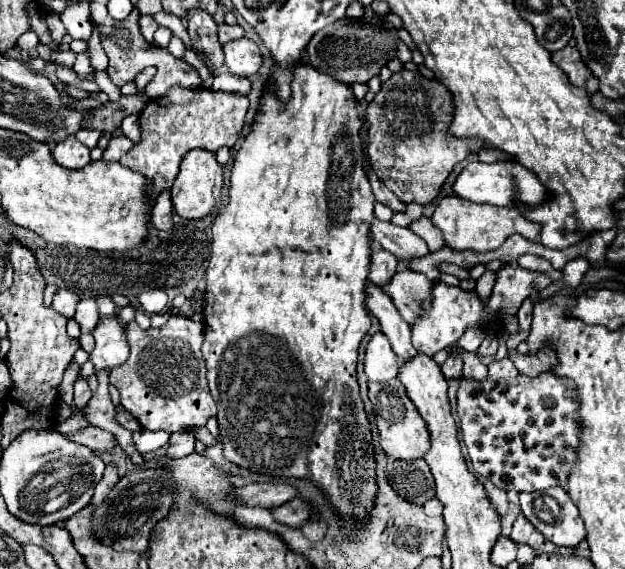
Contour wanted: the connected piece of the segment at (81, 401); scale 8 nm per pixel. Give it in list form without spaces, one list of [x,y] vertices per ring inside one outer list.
[[[77,378],[75,380],[75,392],[73,392],[73,402],[77,408],[85,408],[85,404],[89,402],[91,398],[91,390],[87,386],[87,380],[83,378]]]

